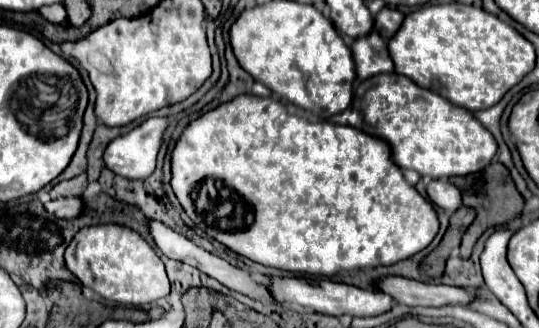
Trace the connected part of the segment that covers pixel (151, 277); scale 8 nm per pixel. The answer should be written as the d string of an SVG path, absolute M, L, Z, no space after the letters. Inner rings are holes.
M119 225L85 227L75 237L75 263L67 269L83 287L93 289L103 299L121 305L149 305L169 293L169 279L163 261L153 247L137 233Z

